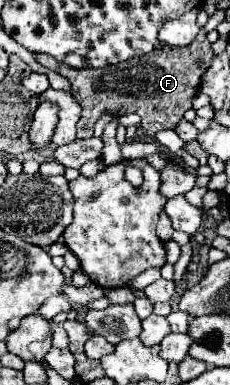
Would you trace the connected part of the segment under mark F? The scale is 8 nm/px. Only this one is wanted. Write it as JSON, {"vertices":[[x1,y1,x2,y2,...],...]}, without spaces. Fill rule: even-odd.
{"vertices":[[200,30,196,40,190,46,176,48,162,44,154,52,146,56,138,56,120,64,112,64,100,70,74,70,70,66,62,66,56,58,48,54,36,54,36,60,54,70,64,74,72,84,72,94,82,106,82,118,78,122,78,138,88,138,94,134,94,124,102,114,122,116,134,112,142,118,142,132,154,136,164,128,176,128,180,118,188,108,192,108,192,98,198,92,200,78,204,70,210,68,214,58,212,46,206,38,206,32]]}

